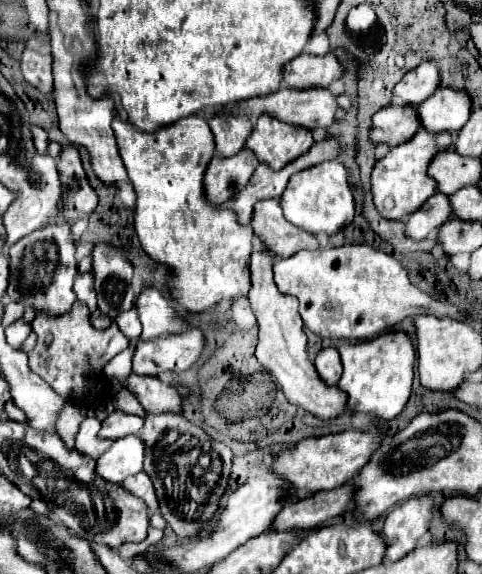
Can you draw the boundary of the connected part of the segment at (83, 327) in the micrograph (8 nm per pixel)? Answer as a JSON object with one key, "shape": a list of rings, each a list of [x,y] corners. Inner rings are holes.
{"shape":[[[75,302],[75,308],[67,312],[67,316],[57,316],[51,320],[49,316],[39,316],[33,322],[33,330],[37,334],[37,344],[29,354],[29,368],[41,376],[55,392],[71,402],[83,402],[87,392],[101,390],[101,382],[95,380],[95,374],[101,374],[107,360],[129,346],[129,340],[111,324],[107,330],[95,330],[89,322],[89,308],[85,304]]]}

